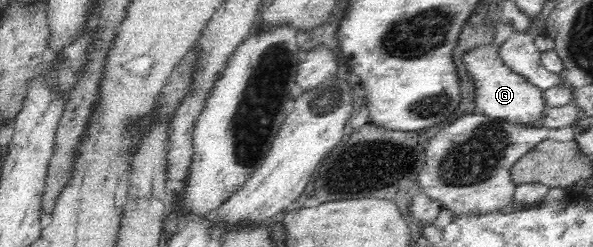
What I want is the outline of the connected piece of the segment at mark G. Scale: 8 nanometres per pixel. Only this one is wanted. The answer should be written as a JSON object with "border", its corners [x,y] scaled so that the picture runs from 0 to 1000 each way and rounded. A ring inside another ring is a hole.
{"border":[[[831,166],[828,182],[804,190],[781,231],[791,300],[804,332],[803,433],[828,478],[848,482],[889,518],[912,518],[922,433],[917,368],[848,255],[841,223],[841,182],[838,166]]]}

